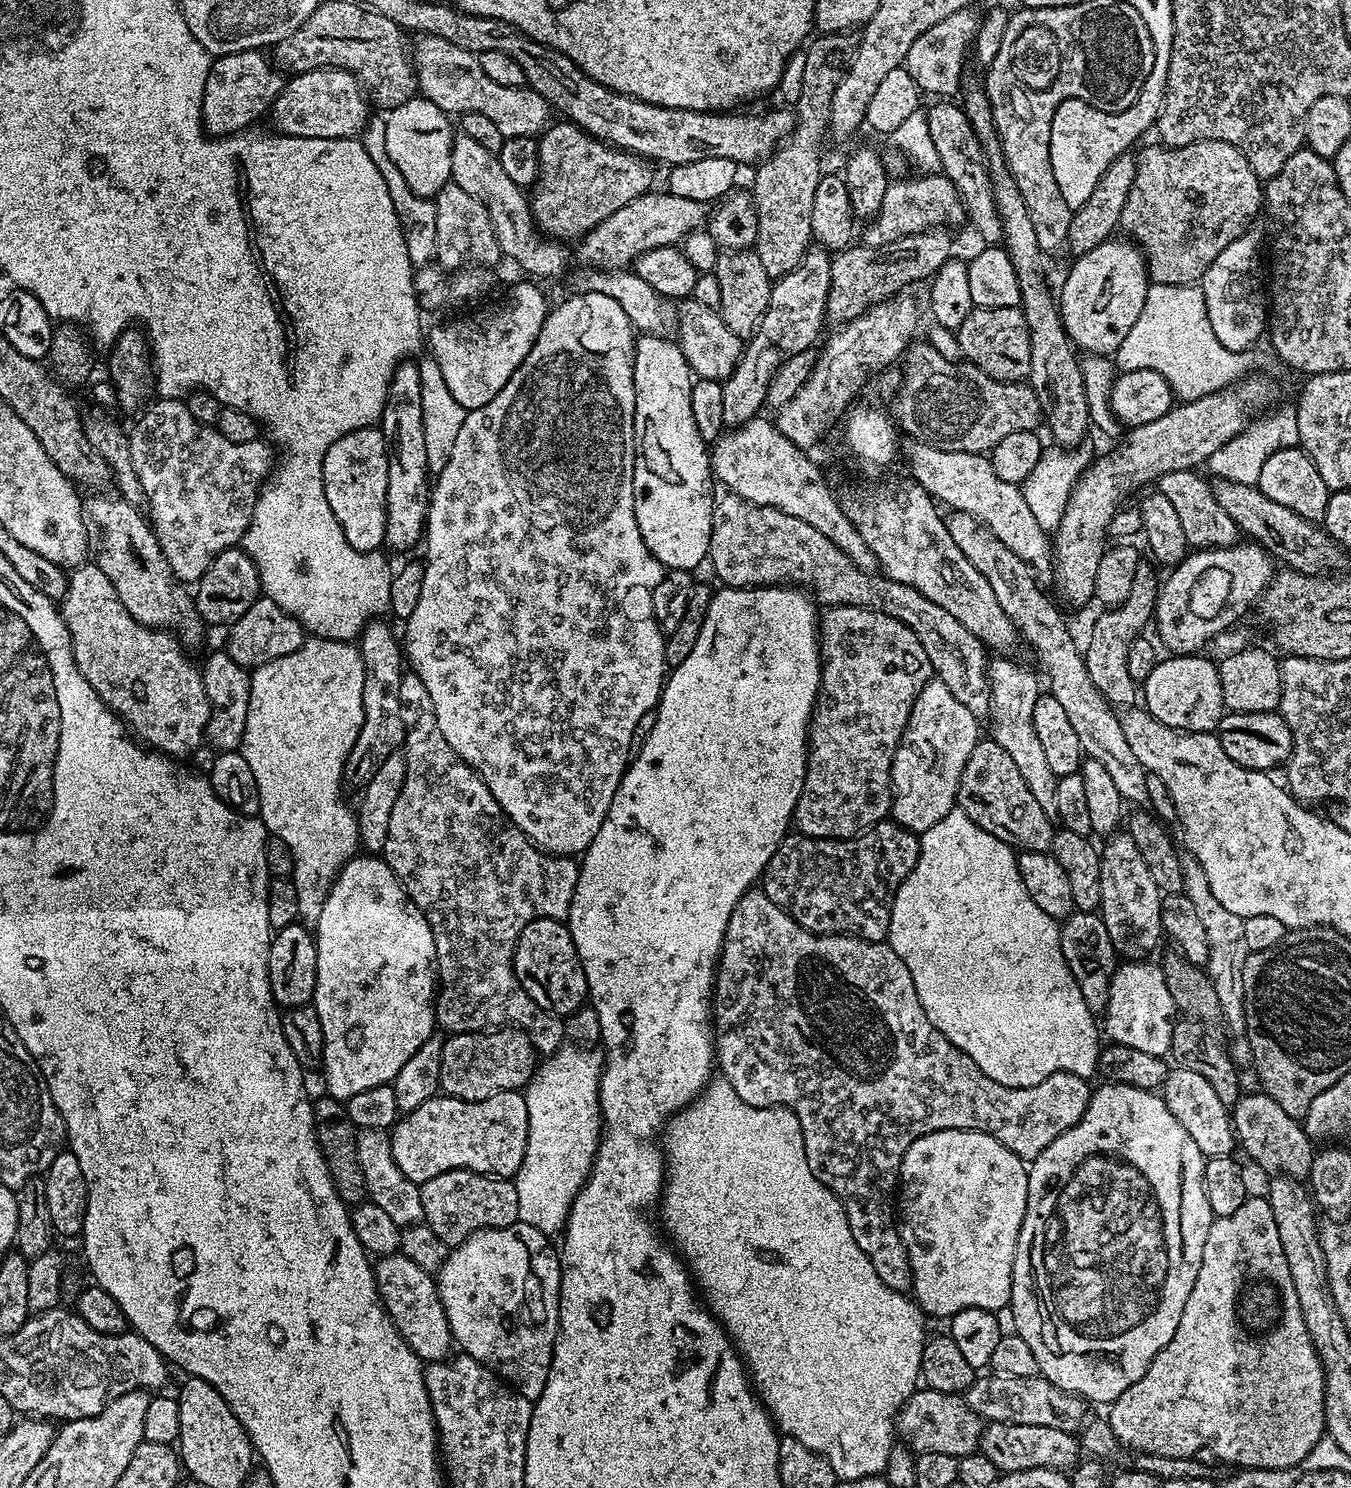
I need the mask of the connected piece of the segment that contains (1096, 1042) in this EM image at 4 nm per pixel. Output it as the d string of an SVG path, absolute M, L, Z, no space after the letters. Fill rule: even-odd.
M953 810L946 814L936 825L919 833L920 853L914 870L898 886L896 897L892 903L892 917L888 931L887 944L892 947L894 954L906 962L906 970L910 970L910 978L914 978L914 986L918 994L918 1002L922 1002L922 1010L926 1010L926 1018L930 1018L932 1025L949 1040L958 1050L965 1052L986 1074L986 1078L994 1078L1002 1086L1011 1088L1029 1088L1038 1086L1050 1074L1055 1072L1069 1072L1075 1076L1085 1078L1095 1077L1100 1063L1100 1049L1102 1047L1102 1032L1098 1027L1097 1017L1086 1006L1086 998L1082 998L1082 990L1078 990L1078 982L1062 954L1060 945L1060 924L1053 920L1046 910L1041 910L1038 902L1030 898L1026 886L1022 882L1022 874L1018 870L1017 853L1011 844L994 838L982 826L978 826L965 812Z

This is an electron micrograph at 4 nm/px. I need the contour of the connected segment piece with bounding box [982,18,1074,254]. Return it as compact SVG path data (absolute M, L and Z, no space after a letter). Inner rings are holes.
M1024 18L1024 28L1006 26L1002 46L994 57L994 62L986 69L982 83L994 114L996 133L1004 151L1014 182L1018 186L1018 194L1022 194L1022 202L1026 202L1026 210L1030 214L1030 222L1034 222L1034 235L1038 238L1038 246L1046 254L1052 254L1068 243L1070 222L1073 209L1066 206L1066 198L1062 198L1062 190L1058 190L1058 181L1054 178L1054 166L1050 154L1050 134L1056 108L1060 104L1062 90L1049 95L1033 95L1028 86L1020 82L1014 74L1012 64L1008 64L1010 44L1018 38L1020 32L1026 32L1031 25L1040 26L1040 20Z

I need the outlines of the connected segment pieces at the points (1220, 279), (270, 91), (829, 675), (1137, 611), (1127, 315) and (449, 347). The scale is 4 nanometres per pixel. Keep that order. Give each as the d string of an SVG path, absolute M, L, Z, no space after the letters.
M1255 231L1243 232L1206 270L1202 281L1206 298L1206 314L1214 330L1214 338L1226 350L1247 352L1255 349L1268 327L1269 297L1266 295L1266 268L1260 265L1260 240Z
M263 51L235 52L215 57L206 74L200 118L205 132L215 138L251 129L260 115L267 113L284 88L281 69Z
M842 606L841 608L828 608L819 617L818 631L820 633L820 692L816 696L816 705L812 711L812 723L808 729L808 769L802 786L802 794L796 803L796 815L794 824L803 835L813 836L819 840L851 840L853 836L859 836L861 832L867 832L874 824L879 824L892 811L892 786L891 766L895 750L899 747L903 738L903 732L907 726L907 720L911 716L911 708L919 692L933 679L934 673L930 666L930 658L926 658L926 650L922 650L922 642L900 620L895 620L884 612L875 612L872 608L855 608L854 606Z
M1140 563L1137 573L1134 574L1134 583L1130 590L1129 597L1126 598L1126 602L1122 602L1116 608L1101 611L1101 616L1092 624L1092 633L1088 636L1088 648L1085 647L1083 649L1084 665L1090 674L1090 682L1094 682L1096 691L1112 706L1117 706L1116 704L1124 704L1120 706L1132 706L1135 705L1138 700L1138 683L1134 678L1130 678L1127 659L1129 657L1130 646L1133 645L1135 639L1142 636L1142 633L1145 631L1143 628L1146 627L1147 624L1149 627L1150 621L1153 619L1156 610L1158 576L1156 580L1155 570L1157 571L1151 563Z
M1113 238L1094 246L1094 250L1086 254L1076 256L1064 285L1058 288L1058 307L1066 326L1066 334L1084 354L1111 357L1112 352L1121 351L1126 342L1126 334L1130 334L1134 322L1138 322L1138 314L1142 314L1142 306L1146 306L1146 294L1150 287L1148 264L1144 261L1143 252L1131 239L1120 239L1124 240Z
M528 283L532 284L514 285L504 300L498 301L485 316L476 312L465 320L438 325L429 336L427 333L426 348L432 351L429 353L438 370L442 370L442 382L446 382L446 390L454 394L454 402L465 410L486 406L486 402L510 382L514 370L522 366L542 330L550 304L544 301L539 283Z

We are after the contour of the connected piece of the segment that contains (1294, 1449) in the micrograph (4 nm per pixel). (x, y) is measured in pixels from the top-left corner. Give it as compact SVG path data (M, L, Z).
M1249 1195L1242 1206L1234 1214L1226 1214L1213 1219L1210 1234L1206 1234L1206 1247L1202 1250L1202 1266L1198 1266L1198 1278L1194 1278L1194 1290L1190 1290L1190 1298L1186 1298L1186 1307L1182 1310L1182 1318L1178 1321L1178 1330L1174 1330L1174 1338L1166 1342L1166 1346L1150 1362L1146 1374L1134 1382L1120 1397L1112 1401L1107 1409L1108 1425L1114 1430L1117 1441L1136 1452L1149 1452L1182 1458L1194 1456L1196 1450L1209 1447L1216 1455L1217 1461L1225 1460L1228 1464L1236 1464L1237 1469L1295 1468L1310 1450L1326 1434L1324 1423L1324 1371L1322 1362L1314 1350L1314 1342L1306 1330L1306 1318L1302 1318L1302 1306L1298 1306L1298 1290L1294 1290L1294 1278L1290 1278L1290 1266L1286 1263L1286 1254L1282 1250L1282 1238L1278 1238L1278 1222L1274 1222L1274 1210L1270 1210L1270 1202L1263 1195Z

